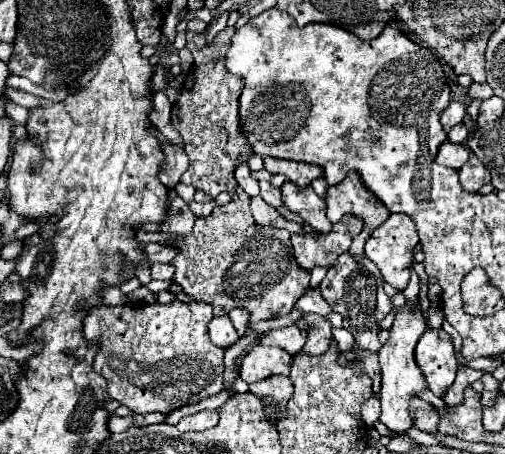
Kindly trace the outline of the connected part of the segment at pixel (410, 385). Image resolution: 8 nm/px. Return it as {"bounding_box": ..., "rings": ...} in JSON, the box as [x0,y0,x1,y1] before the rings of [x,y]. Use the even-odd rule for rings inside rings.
{"bounding_box":[379,302,427,432],"rings":[[[405,302],[405,306],[397,308],[393,328],[389,332],[389,340],[385,346],[379,350],[379,362],[381,362],[381,422],[393,430],[393,432],[405,432],[413,426],[413,420],[409,416],[409,398],[415,396],[419,390],[427,388],[423,372],[419,370],[415,362],[415,346],[421,338],[421,334],[427,330],[425,318],[423,318],[423,308],[411,306],[411,302]]]}

